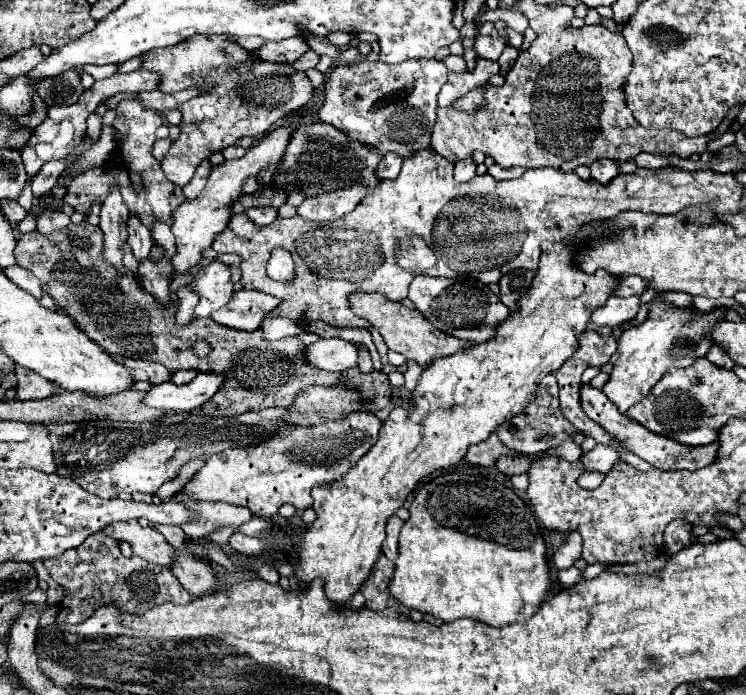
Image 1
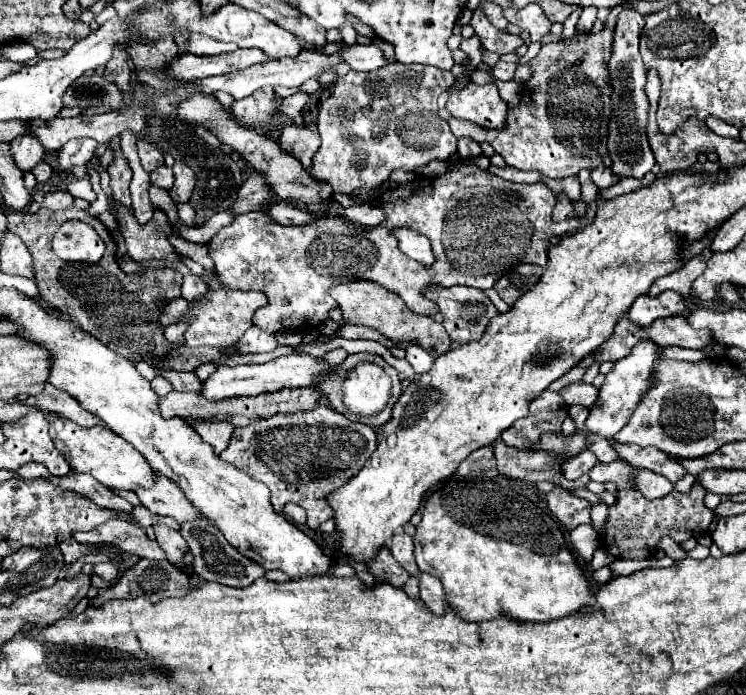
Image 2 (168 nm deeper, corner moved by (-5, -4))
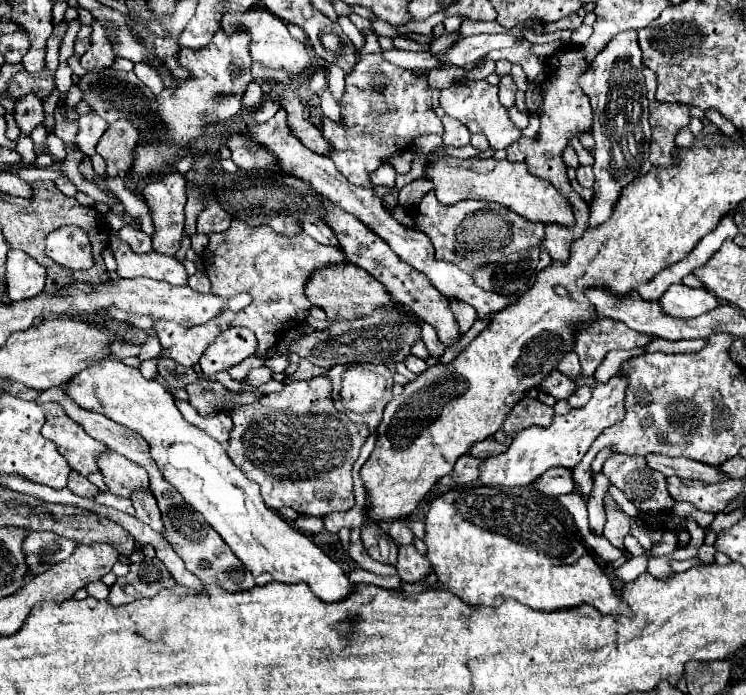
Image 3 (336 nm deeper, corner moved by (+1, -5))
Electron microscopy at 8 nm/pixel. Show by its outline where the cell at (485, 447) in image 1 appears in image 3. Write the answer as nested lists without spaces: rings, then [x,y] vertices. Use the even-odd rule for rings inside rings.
[[[463,454],[457,460],[457,464],[455,464],[453,472],[451,472],[453,482],[455,484],[471,484],[471,482],[475,482],[479,478],[479,464],[481,464],[479,458]]]

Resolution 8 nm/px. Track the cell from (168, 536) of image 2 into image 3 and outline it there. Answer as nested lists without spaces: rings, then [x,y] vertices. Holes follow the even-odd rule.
[[[149,488],[147,490],[135,490],[135,494],[131,494],[131,502],[133,502],[133,508],[137,512],[135,518],[163,534],[161,512],[157,508],[157,502],[155,502],[155,496],[151,494],[151,490]]]

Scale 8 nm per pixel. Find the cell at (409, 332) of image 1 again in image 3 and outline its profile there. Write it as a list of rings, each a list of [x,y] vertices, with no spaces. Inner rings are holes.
[[[347,260],[337,262],[337,264],[331,262],[317,268],[315,274],[311,274],[311,278],[307,280],[305,294],[313,306],[319,306],[321,310],[325,310],[329,320],[339,320],[339,318],[353,320],[363,314],[371,314],[375,308],[395,306],[391,300],[391,294],[383,288],[381,282],[377,282],[369,272],[365,272],[363,268]]]

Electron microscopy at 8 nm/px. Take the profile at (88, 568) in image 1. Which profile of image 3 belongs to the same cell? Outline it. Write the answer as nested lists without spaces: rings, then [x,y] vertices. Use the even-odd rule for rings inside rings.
[[[157,558],[145,560],[139,564],[131,564],[129,574],[111,586],[109,602],[115,606],[129,604],[133,600],[151,598],[161,588],[171,588],[171,586],[173,586],[173,578],[169,570],[163,566],[163,562]]]

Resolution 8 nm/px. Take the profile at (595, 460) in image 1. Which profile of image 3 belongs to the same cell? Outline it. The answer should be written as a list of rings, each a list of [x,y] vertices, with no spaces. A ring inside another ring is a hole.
[[[551,468],[545,474],[541,474],[535,480],[535,490],[539,494],[545,494],[549,498],[557,498],[561,494],[571,494],[573,492],[573,478],[571,470],[567,468]]]

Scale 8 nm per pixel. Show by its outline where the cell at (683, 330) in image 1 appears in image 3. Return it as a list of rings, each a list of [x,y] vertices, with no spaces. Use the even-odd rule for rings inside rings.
[[[615,374],[607,384],[597,384],[593,388],[591,400],[581,406],[573,408],[563,416],[553,416],[553,422],[547,428],[541,426],[531,426],[525,428],[515,436],[507,452],[499,456],[485,458],[481,462],[481,476],[479,480],[485,486],[527,486],[535,482],[545,470],[551,466],[561,466],[573,470],[575,464],[585,456],[589,446],[599,438],[599,434],[617,424],[619,420],[625,418],[625,406],[623,406],[623,394],[625,394],[625,378]]]

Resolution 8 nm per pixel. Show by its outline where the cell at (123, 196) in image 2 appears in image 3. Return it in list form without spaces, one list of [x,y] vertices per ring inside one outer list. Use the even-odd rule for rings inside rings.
[[[119,118],[113,122],[97,144],[97,154],[101,154],[107,162],[107,176],[119,176],[121,172],[129,172],[133,160],[133,148],[139,138],[139,130],[135,130],[133,122]]]

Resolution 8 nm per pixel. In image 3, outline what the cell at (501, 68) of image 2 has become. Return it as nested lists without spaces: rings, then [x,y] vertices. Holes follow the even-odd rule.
[[[511,76],[501,78],[501,84],[499,84],[499,102],[505,108],[511,108],[515,104],[515,92],[517,92],[517,86],[515,86],[513,78]]]

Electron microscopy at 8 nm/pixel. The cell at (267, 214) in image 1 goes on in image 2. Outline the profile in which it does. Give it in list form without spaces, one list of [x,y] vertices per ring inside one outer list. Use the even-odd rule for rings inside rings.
[[[283,201],[271,209],[267,209],[269,217],[281,225],[303,225],[303,223],[313,223],[313,217],[301,209],[293,209],[293,205],[285,205]]]

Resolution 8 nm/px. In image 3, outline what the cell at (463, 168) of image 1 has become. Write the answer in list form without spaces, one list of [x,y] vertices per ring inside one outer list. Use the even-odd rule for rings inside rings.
[[[443,116],[443,144],[445,146],[453,146],[453,148],[461,148],[469,144],[469,130],[467,126],[463,126],[461,122],[457,122],[451,116]]]

